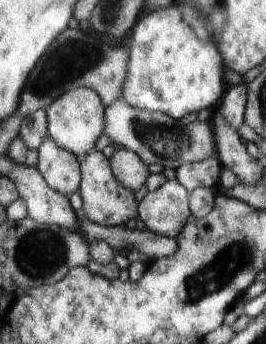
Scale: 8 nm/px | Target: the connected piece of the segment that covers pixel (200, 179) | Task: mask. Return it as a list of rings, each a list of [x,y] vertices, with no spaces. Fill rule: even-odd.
[[[208,157],[207,160],[184,164],[176,170],[177,180],[190,194],[196,187],[219,189],[219,178],[222,171],[222,162],[217,157]]]

